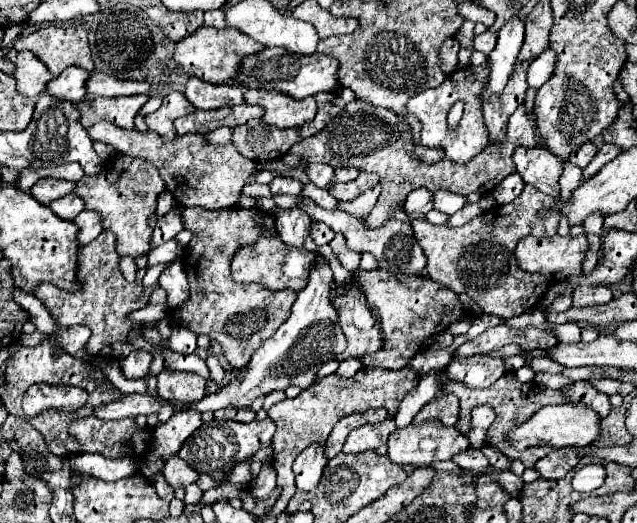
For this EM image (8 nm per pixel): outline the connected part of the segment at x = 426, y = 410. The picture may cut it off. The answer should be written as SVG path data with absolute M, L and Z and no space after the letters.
M446 394L442 398L436 398L432 402L428 402L418 416L414 418L414 424L422 424L424 420L438 420L446 426L456 426L458 418L460 418L460 402L454 394Z

